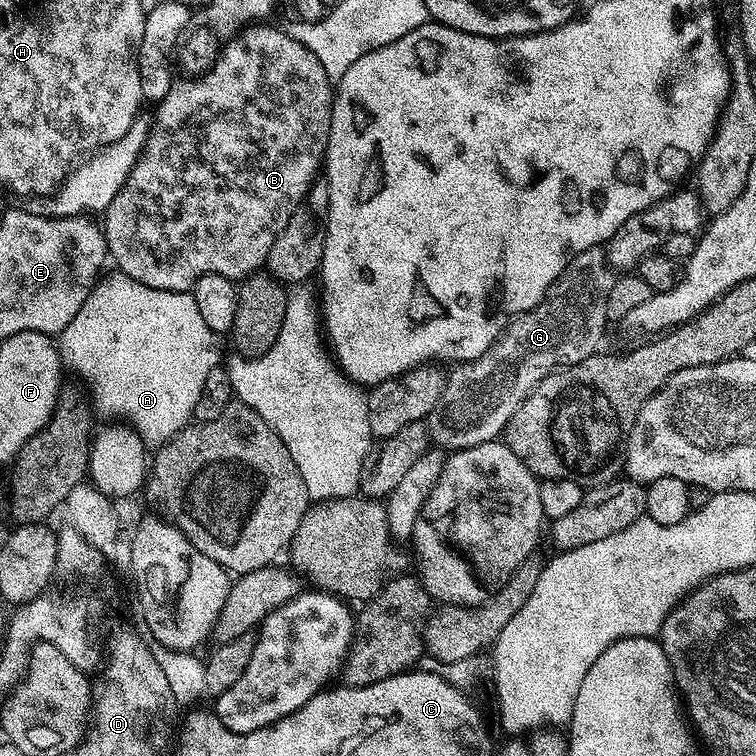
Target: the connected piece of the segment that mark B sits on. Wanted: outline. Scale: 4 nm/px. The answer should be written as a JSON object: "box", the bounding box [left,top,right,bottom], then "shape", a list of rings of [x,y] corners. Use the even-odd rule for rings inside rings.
{"box":[102,22,334,292],"shape":[[[256,22],[240,29],[219,49],[207,72],[195,78],[184,79],[188,80],[182,81],[181,84],[180,81],[173,83],[163,100],[155,105],[156,118],[151,121],[148,141],[144,144],[136,165],[130,170],[125,184],[118,190],[102,216],[104,241],[108,244],[108,256],[116,259],[115,267],[146,286],[171,292],[187,292],[196,285],[198,278],[210,274],[218,274],[230,281],[240,282],[267,265],[274,242],[280,237],[284,227],[291,222],[292,217],[301,211],[303,204],[300,203],[309,199],[313,191],[312,183],[325,167],[334,99],[334,84],[329,80],[322,62],[318,62],[316,55],[285,29],[283,32],[280,28],[271,28],[268,22]]]}

